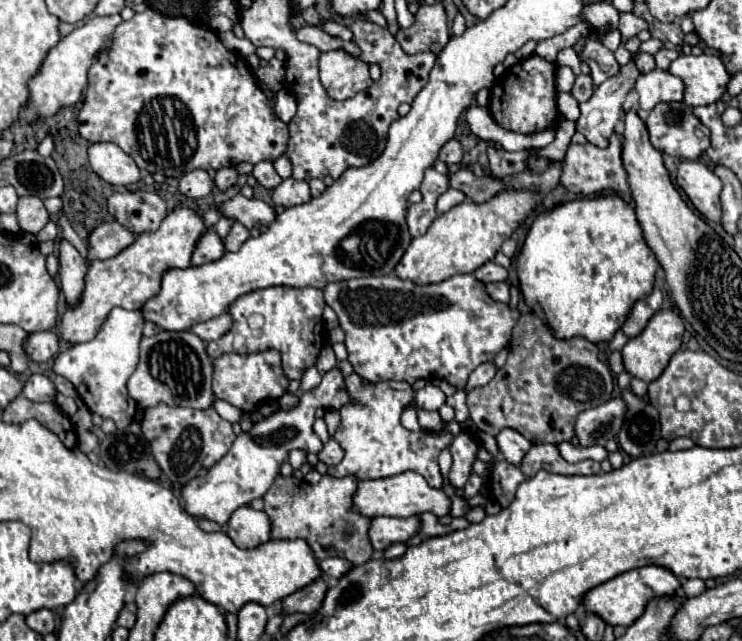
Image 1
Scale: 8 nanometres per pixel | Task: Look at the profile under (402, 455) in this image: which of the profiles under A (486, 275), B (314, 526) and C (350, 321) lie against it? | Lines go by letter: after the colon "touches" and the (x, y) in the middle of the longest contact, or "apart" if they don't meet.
A: apart
B: touches (342, 477)
C: touches (382, 380)

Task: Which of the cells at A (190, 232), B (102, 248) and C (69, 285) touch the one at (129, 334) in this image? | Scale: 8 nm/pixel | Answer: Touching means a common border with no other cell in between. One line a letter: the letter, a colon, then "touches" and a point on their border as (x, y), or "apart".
A: touches (104, 320)
B: apart
C: apart

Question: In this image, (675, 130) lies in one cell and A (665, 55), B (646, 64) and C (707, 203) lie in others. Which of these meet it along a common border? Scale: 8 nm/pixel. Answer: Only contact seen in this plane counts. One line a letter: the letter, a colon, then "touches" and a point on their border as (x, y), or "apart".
A: apart
B: apart
C: touches (690, 159)

